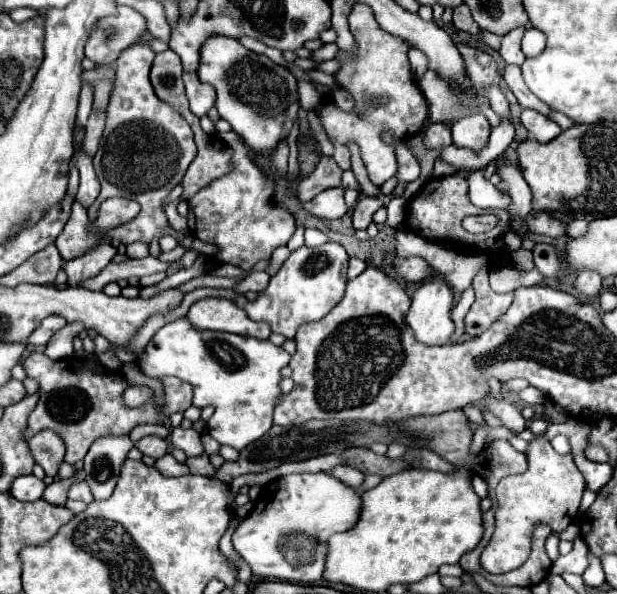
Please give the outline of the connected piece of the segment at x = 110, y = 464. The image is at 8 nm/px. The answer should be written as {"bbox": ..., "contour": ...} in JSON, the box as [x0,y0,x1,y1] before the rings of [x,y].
{"bbox":[83,435,133,499],"contour":[[[129,435],[101,437],[99,441],[93,441],[89,453],[83,459],[85,463],[83,471],[85,471],[85,481],[89,483],[95,499],[111,497],[119,479],[119,469],[127,459],[131,447],[133,441],[129,439]]]}

